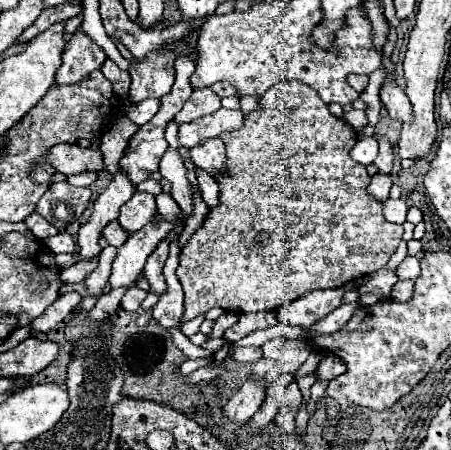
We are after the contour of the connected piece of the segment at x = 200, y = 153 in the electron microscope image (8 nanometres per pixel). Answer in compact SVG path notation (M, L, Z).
M204 139L200 145L190 149L190 159L196 167L202 167L208 173L212 173L212 169L222 169L226 159L224 143L220 139Z

